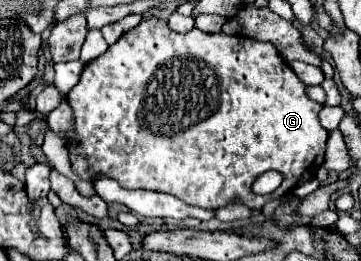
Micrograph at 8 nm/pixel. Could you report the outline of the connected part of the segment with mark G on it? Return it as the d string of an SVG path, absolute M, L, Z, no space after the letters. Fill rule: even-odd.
M156 16L144 18L136 28L128 30L116 44L112 44L102 56L98 56L96 60L86 64L86 68L80 76L80 82L68 94L68 104L74 110L76 132L78 132L78 148L70 154L72 168L78 176L82 176L84 180L90 180L90 174L88 174L88 168L90 168L92 172L100 172L100 174L114 178L122 188L142 188L142 190L168 192L186 204L202 206L206 210L218 210L230 202L240 202L240 204L248 206L250 210L262 210L266 202L270 202L274 198L282 198L284 194L292 192L296 186L314 180L316 170L324 162L324 148L326 148L328 132L318 120L318 112L322 110L322 104L308 98L306 84L292 72L290 66L284 64L284 60L280 58L278 50L272 44L258 42L258 40L248 38L248 36L228 36L224 32L208 34L208 32L202 32L198 28L192 28L192 30L180 34L180 32L170 30L168 22L162 18L156 18ZM266 170L282 172L284 182L280 184L280 188L276 192L266 194L266 196L258 196L252 192L252 184Z

